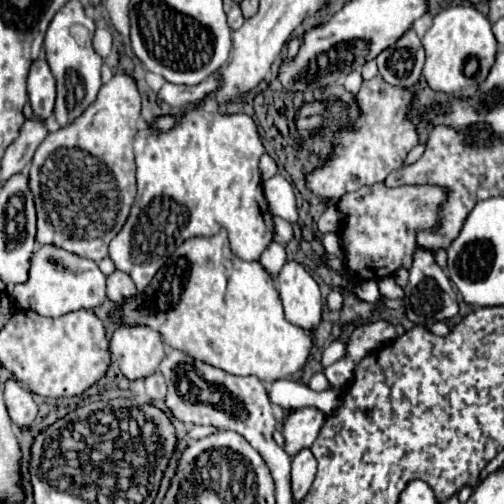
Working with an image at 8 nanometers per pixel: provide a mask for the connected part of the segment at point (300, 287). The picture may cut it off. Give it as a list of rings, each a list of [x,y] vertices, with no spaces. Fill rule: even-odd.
[[[286,262],[278,276],[278,294],[284,304],[284,318],[304,330],[322,320],[322,296],[316,280],[298,262]]]

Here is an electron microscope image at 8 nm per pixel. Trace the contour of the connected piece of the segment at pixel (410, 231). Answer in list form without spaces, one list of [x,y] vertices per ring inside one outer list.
[[[380,182],[344,194],[338,204],[348,212],[348,220],[340,226],[346,272],[356,280],[378,282],[386,276],[394,276],[400,268],[410,270],[412,256],[418,250],[416,234],[440,224],[440,206],[446,198],[448,190],[436,184],[388,188]]]

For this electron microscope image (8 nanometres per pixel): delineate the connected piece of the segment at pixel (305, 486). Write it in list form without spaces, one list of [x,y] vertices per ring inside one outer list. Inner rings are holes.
[[[302,448],[296,456],[292,456],[292,494],[294,500],[302,500],[316,476],[316,458],[310,448]]]

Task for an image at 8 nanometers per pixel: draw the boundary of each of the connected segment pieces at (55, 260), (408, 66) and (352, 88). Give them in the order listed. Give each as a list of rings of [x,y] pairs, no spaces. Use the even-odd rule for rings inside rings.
[[[44,244],[32,254],[28,280],[24,284],[14,284],[12,296],[20,308],[56,318],[74,310],[100,306],[106,300],[106,278],[94,260],[76,256],[74,252],[64,252],[64,248],[56,248],[52,244]]]
[[[410,28],[392,48],[386,48],[376,58],[380,76],[394,86],[414,86],[422,74],[424,48],[414,28]]]
[[[356,70],[356,72],[350,72],[348,78],[346,78],[346,82],[344,82],[344,88],[346,88],[348,92],[356,94],[356,92],[360,90],[360,86],[362,86],[362,76],[360,76],[360,72],[358,72],[358,70]]]

